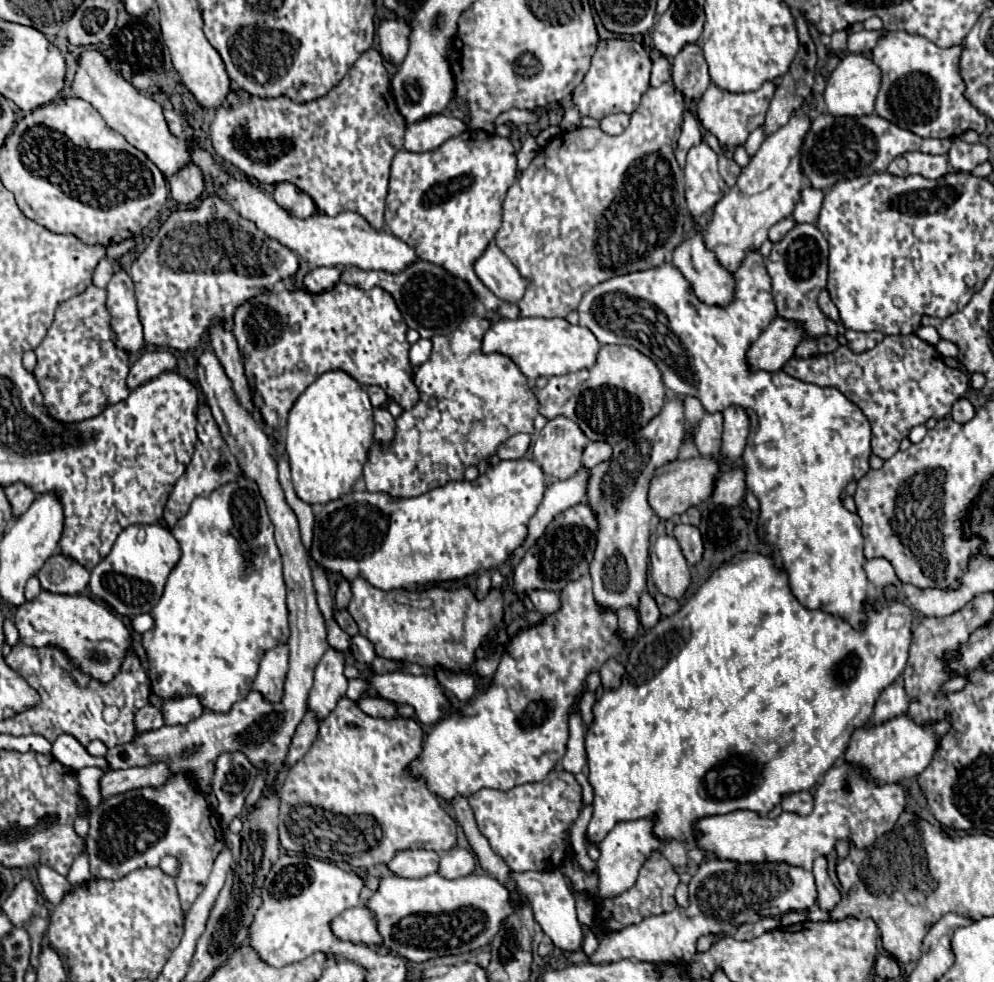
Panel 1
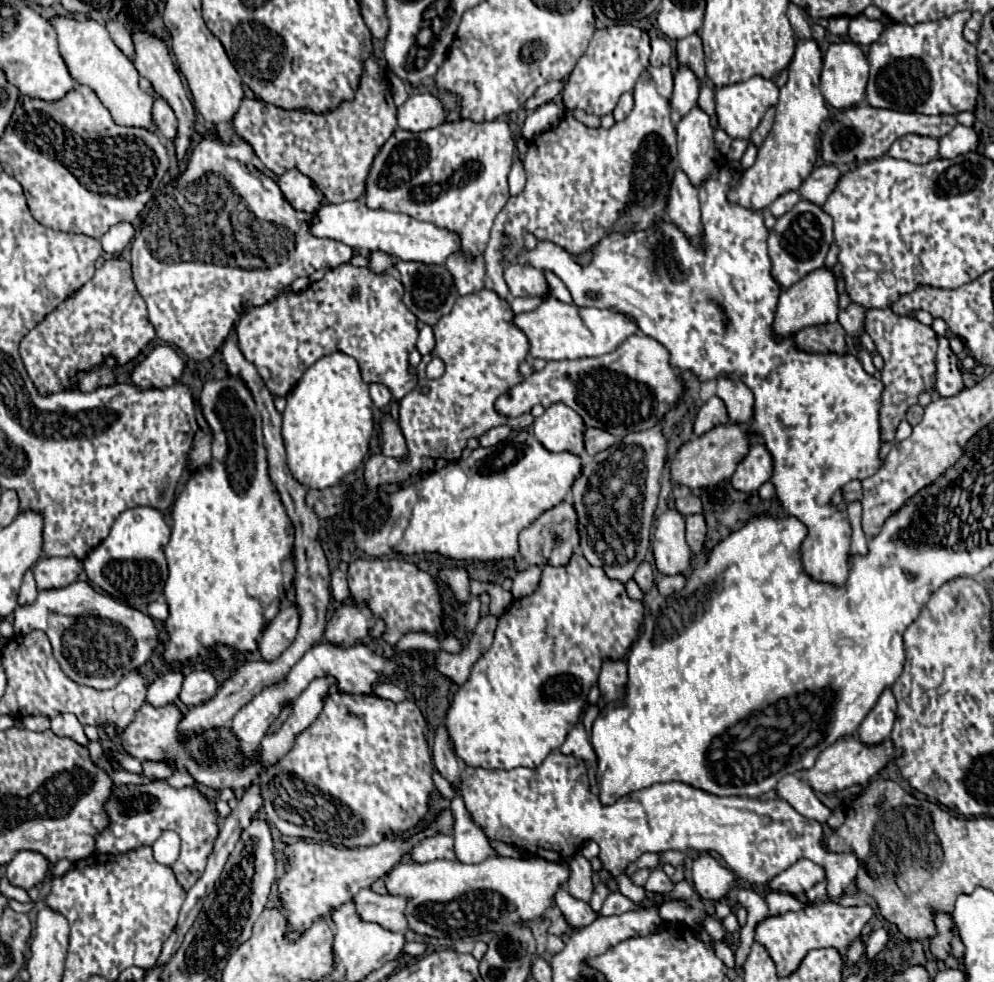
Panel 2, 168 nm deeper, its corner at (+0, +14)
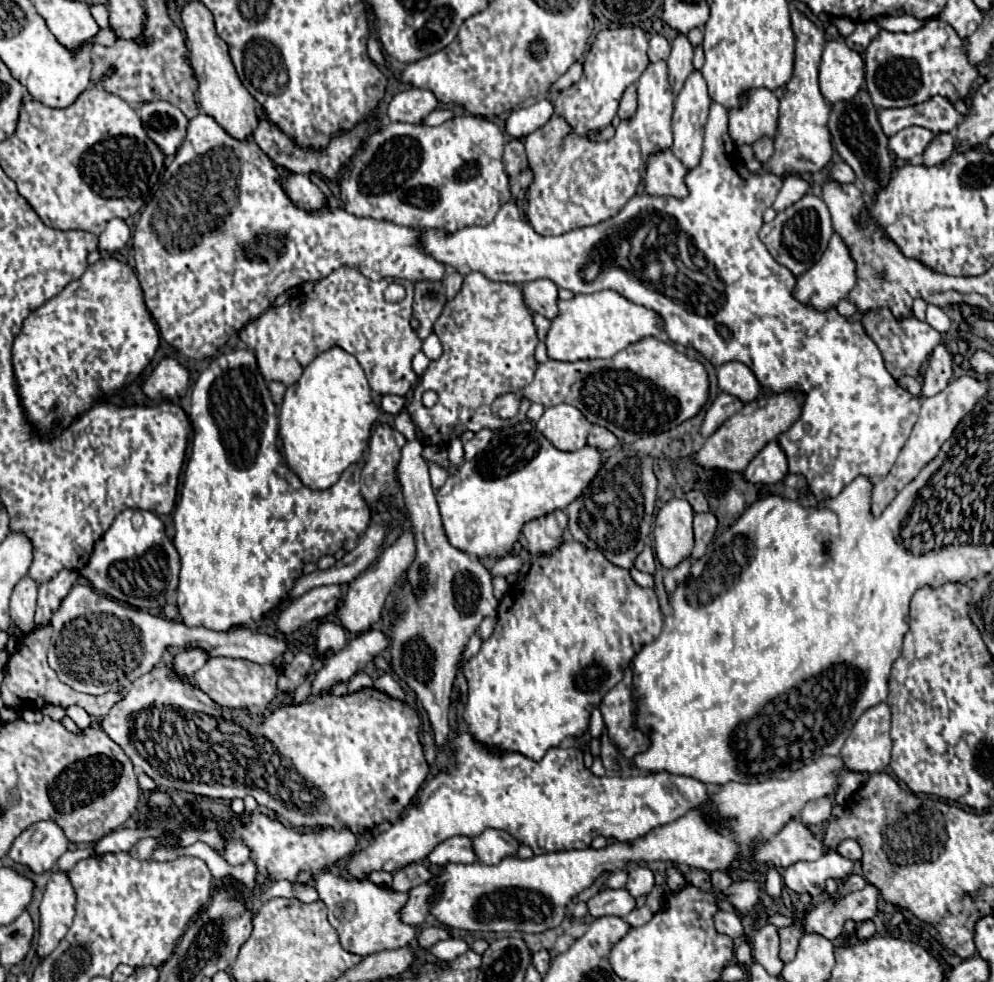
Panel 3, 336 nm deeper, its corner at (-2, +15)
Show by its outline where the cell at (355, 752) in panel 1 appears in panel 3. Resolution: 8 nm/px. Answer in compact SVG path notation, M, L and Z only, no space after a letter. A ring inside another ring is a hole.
M157 665L151 673L139 677L131 685L131 689L123 695L123 699L119 703L115 703L111 707L111 711L107 713L107 717L101 721L101 729L115 743L119 743L119 747L125 751L125 755L131 759L131 763L137 769L141 769L145 775L149 775L161 789L177 789L177 791L187 791L193 795L205 795L205 797L213 797L213 799L235 799L235 797L253 795L261 807L273 809L283 823L289 823L295 829L331 825L337 831L343 827L349 827L353 833L361 833L363 829L377 827L383 821L395 821L401 815L401 811L411 803L411 799L415 797L419 787L423 785L423 781L429 773L429 765L425 761L425 755L423 755L423 749L419 743L419 725L421 723L419 723L417 713L407 703L393 699L373 687L361 689L357 693L349 693L343 697L335 697L331 693L325 693L325 695L311 697L309 701L303 701L303 703L281 703L279 707L275 707L263 715L253 713L249 709L229 709L229 707L221 707L215 701L211 701L199 687L181 679L167 665Z

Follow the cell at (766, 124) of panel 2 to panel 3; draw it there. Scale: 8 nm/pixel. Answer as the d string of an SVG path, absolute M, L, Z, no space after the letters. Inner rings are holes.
M763 137L761 141L757 141L755 145L753 145L753 151L755 151L755 159L759 161L759 163L767 163L769 159L771 159L771 155L773 155L773 141L769 139L769 137Z

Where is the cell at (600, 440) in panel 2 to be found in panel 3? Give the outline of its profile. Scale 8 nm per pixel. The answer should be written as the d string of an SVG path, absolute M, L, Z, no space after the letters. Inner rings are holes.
M593 425L591 433L589 433L589 445L601 449L601 451L609 451L613 449L615 445L619 443L619 439L605 427L599 427L599 425Z

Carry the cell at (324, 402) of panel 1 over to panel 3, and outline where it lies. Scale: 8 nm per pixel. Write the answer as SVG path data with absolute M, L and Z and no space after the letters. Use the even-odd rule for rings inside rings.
M333 347L317 355L305 369L301 379L295 385L287 387L287 393L279 411L279 435L283 441L283 457L287 467L301 479L309 489L329 489L335 485L339 475L353 463L363 457L365 447L369 445L371 429L377 421L377 405L371 399L371 387L365 379L365 373L359 361L347 351Z

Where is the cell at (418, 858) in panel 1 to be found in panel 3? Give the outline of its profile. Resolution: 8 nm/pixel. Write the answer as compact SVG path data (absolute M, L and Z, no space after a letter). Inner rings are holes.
M451 837L437 845L433 853L427 857L435 865L447 865L447 863L475 863L475 851L469 837Z

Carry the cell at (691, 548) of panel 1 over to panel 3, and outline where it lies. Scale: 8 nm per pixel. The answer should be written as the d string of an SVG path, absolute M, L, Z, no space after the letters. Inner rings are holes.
M695 513L693 519L693 529L695 529L695 547L693 547L693 559L703 557L707 545L713 541L715 529L717 529L717 519L713 513Z

